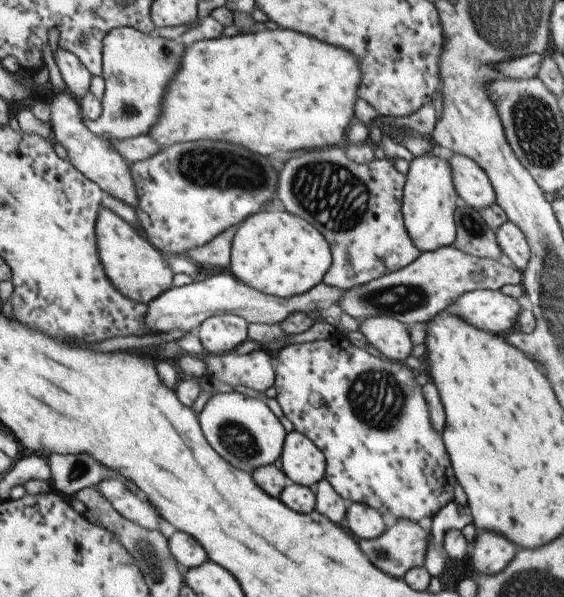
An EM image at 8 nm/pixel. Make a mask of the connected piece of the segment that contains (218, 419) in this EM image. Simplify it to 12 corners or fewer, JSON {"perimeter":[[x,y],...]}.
{"perimeter":[[212,395],[197,414],[210,448],[244,472],[286,433],[262,398]]}

